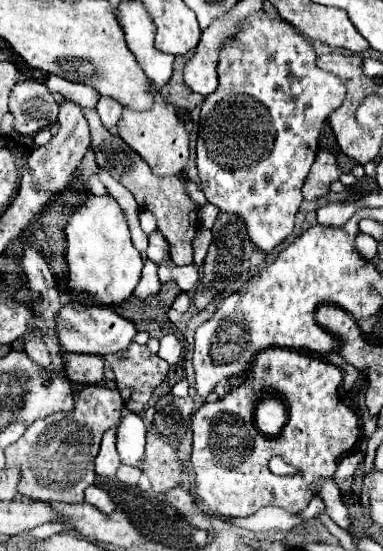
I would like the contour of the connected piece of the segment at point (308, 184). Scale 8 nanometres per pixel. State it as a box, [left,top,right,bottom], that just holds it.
[302,151,342,201]

